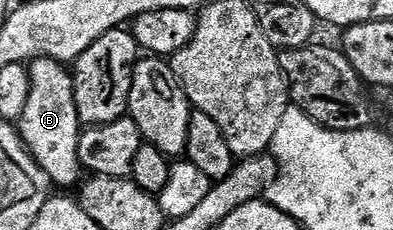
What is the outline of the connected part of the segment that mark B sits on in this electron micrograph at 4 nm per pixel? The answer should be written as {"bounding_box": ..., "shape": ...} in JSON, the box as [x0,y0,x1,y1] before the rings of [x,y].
{"bounding_box":[16,58,83,190],"shape":[[[39,58],[29,65],[30,89],[22,116],[16,121],[19,136],[31,158],[44,170],[51,185],[70,190],[83,179],[80,162],[80,121],[76,114],[74,77],[65,63]]]}

